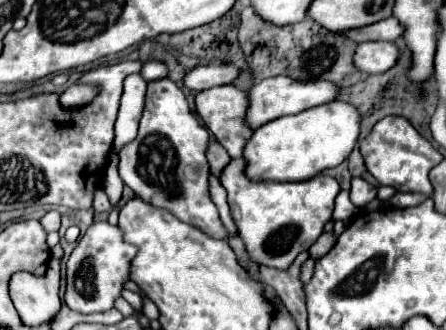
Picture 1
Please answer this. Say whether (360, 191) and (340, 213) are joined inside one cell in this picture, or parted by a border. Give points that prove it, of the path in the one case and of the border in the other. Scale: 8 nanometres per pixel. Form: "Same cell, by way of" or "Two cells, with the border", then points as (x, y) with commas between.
Two cells, with the border (350, 191), (351, 202), (359, 210)

